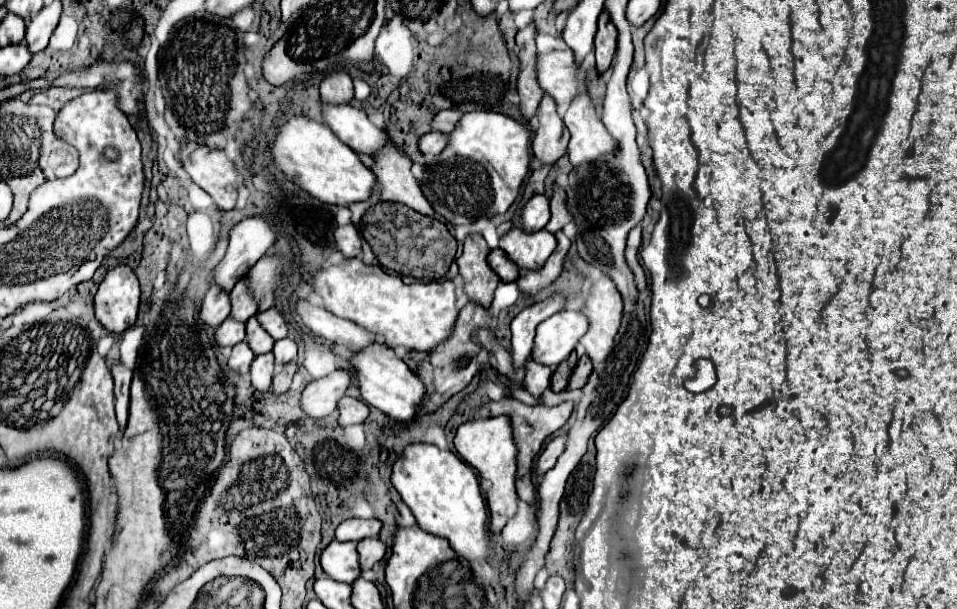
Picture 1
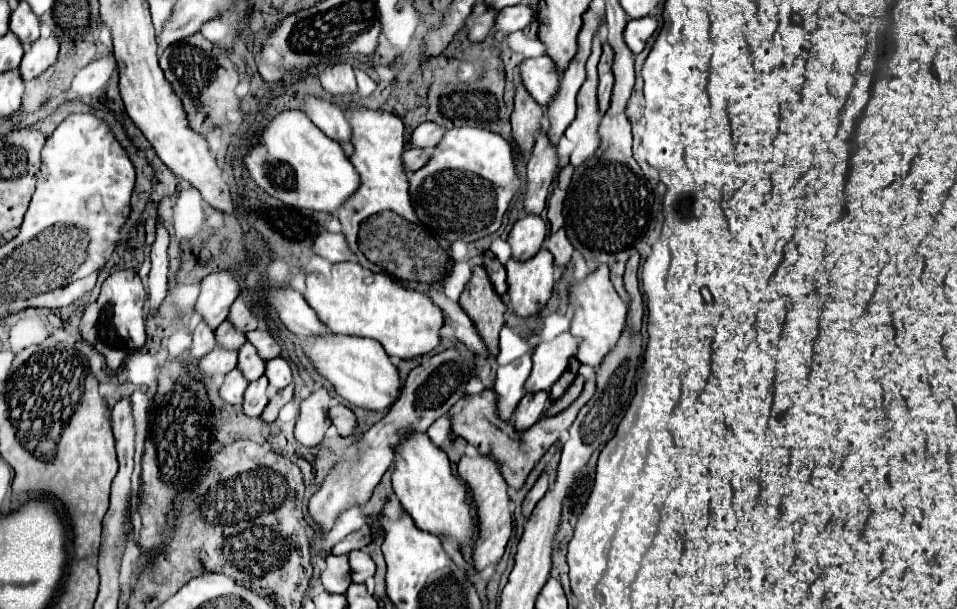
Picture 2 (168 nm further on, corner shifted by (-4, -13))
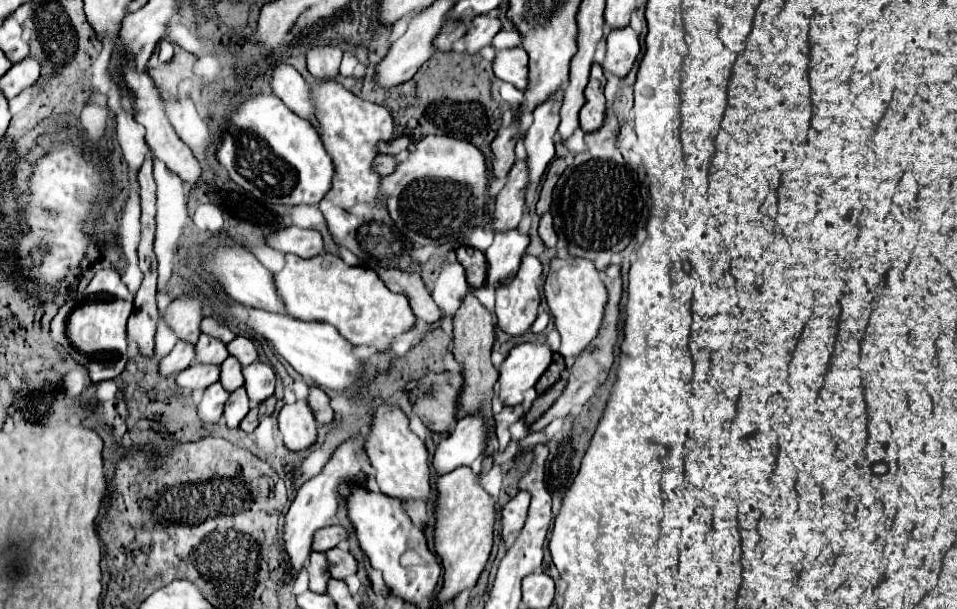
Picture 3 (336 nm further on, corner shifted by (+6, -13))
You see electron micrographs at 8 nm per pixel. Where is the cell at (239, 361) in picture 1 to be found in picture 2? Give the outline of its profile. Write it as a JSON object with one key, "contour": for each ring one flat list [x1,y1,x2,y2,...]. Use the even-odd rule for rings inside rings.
{"contour":[[234,369,226,375,222,387,220,387,220,397,228,405,242,405,242,395,248,387,248,381,240,375,240,369]]}

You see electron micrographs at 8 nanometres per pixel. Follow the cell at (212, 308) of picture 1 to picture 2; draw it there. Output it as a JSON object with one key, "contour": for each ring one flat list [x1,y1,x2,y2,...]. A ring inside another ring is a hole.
{"contour":[[200,323,194,333,192,333,192,347,190,347,190,357,194,361,198,361,200,357,208,355,212,349,216,347,216,339,214,339,214,331,206,325]]}

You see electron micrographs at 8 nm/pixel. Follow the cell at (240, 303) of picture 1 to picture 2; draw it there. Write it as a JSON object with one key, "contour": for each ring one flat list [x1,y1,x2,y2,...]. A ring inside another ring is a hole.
{"contour":[[224,321,214,331,214,335,216,335,216,343,220,347,224,347,224,349,230,349,230,351,238,351,246,343,246,335,240,333,240,331,236,331,228,321]]}

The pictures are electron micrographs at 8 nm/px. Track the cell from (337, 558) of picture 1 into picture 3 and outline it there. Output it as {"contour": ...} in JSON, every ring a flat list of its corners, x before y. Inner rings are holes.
{"contour":[[312,553,310,555,308,573,310,573,310,591,326,593,330,573,328,573,328,559,324,553]]}

